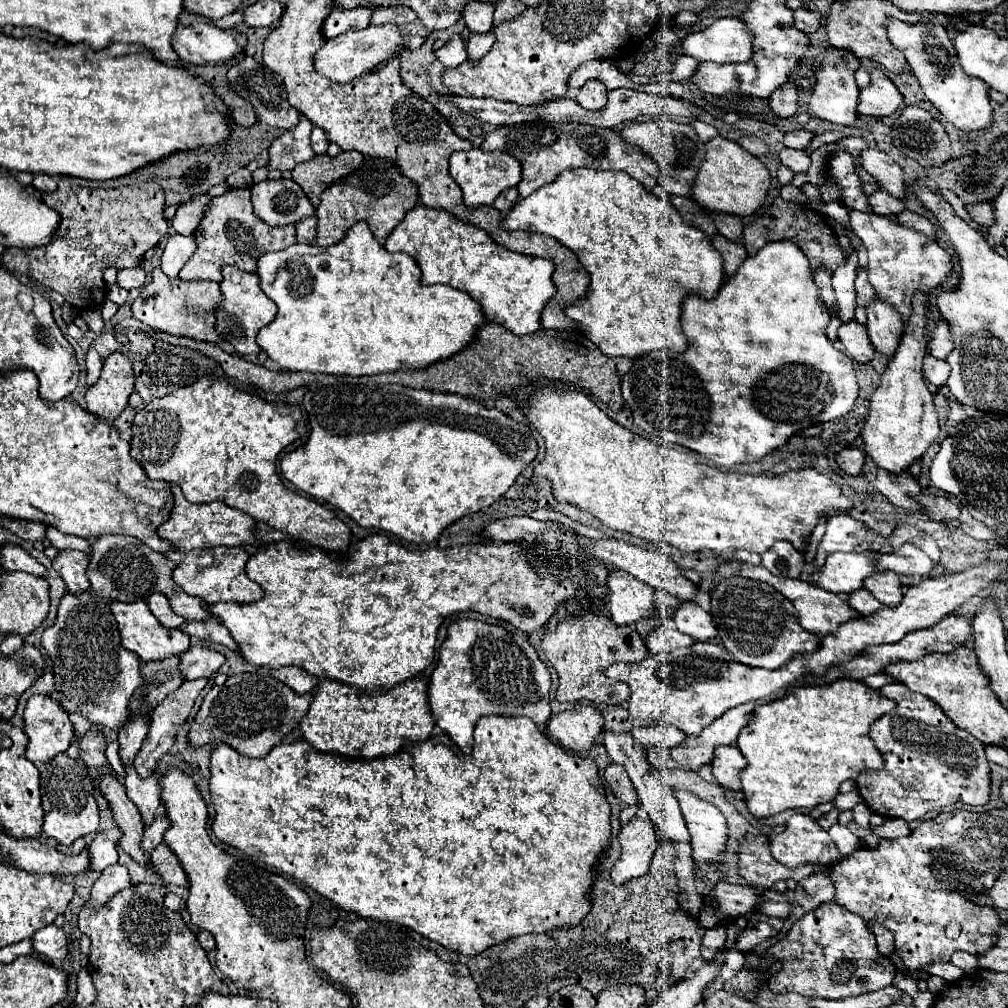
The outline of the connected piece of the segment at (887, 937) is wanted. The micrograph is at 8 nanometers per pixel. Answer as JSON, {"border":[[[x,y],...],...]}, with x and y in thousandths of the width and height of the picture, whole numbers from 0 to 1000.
{"border":[[[861,915],[861,923],[869,929],[869,938],[871,938],[871,944],[875,948],[881,948],[887,944],[887,931],[885,931],[885,925],[881,921],[877,921],[875,917]]]}

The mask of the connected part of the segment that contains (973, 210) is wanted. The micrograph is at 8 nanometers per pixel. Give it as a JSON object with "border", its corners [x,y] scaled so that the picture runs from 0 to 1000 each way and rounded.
{"border":[[[974,200],[974,202],[962,202],[962,204],[958,204],[958,208],[962,210],[964,218],[970,220],[972,224],[976,224],[976,226],[980,226],[984,222],[984,218],[986,218],[984,200],[980,200],[980,202],[978,200]]]}

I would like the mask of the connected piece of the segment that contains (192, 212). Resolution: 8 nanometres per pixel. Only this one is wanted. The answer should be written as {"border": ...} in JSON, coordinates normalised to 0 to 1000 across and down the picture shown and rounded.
{"border":[[[198,192],[198,194],[194,194],[194,196],[183,200],[183,202],[177,206],[175,214],[171,216],[171,226],[173,226],[177,232],[181,232],[181,234],[192,232],[192,228],[194,228],[194,224],[198,222],[198,218],[200,218],[200,214],[202,214],[206,202],[208,202],[208,194],[206,194],[206,192]]]}

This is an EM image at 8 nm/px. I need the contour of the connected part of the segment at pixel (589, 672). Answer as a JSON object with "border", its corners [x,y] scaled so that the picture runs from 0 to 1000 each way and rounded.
{"border":[[[575,607],[573,611],[560,611],[554,617],[552,625],[540,629],[538,645],[554,669],[556,679],[552,683],[552,694],[556,694],[556,696],[571,696],[571,694],[585,694],[591,698],[617,698],[617,696],[621,696],[625,690],[623,679],[601,673],[599,665],[609,657],[635,657],[637,653],[643,651],[643,645],[641,645],[637,633],[631,627],[627,627],[627,623],[611,621],[605,613],[591,611],[589,607]]]}

